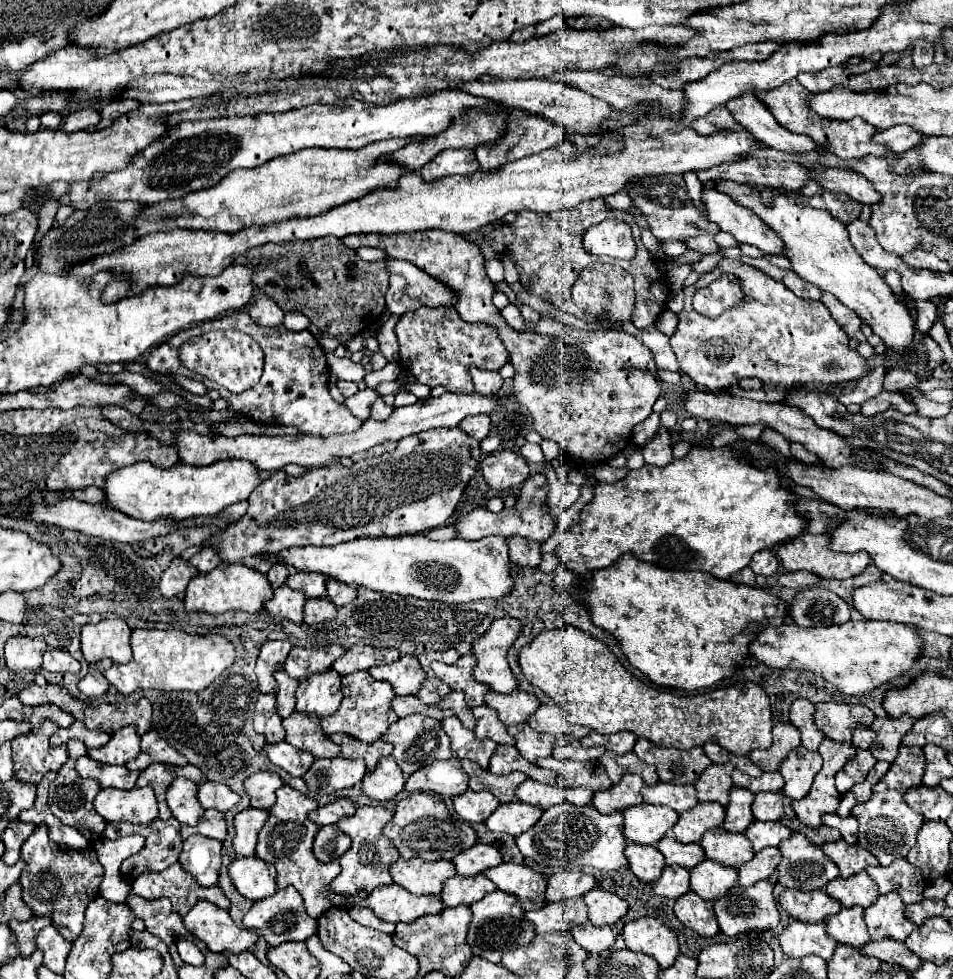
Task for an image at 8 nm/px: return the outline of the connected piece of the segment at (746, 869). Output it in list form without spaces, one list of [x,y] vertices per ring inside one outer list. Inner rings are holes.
[[[765,848],[753,856],[747,864],[739,866],[739,884],[741,886],[751,886],[759,880],[769,878],[781,862],[781,852],[779,848]]]

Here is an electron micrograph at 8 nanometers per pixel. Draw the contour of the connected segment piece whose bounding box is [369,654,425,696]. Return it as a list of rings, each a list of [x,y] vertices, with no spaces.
[[[405,654],[391,664],[373,666],[373,668],[369,668],[369,674],[375,680],[391,682],[395,694],[401,694],[401,696],[417,694],[417,688],[421,688],[423,680],[425,680],[425,672],[423,672],[421,664],[411,654]]]

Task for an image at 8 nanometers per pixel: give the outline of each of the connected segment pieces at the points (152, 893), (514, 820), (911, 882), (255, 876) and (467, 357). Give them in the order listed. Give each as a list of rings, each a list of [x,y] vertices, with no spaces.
[[[179,862],[161,872],[143,872],[133,880],[131,886],[133,894],[141,898],[168,898],[173,910],[181,916],[185,916],[199,900],[213,902],[223,910],[229,908],[229,900],[219,886],[199,886],[197,880],[185,872]]]
[[[513,800],[507,804],[501,804],[487,820],[485,826],[491,832],[501,832],[501,834],[511,834],[511,836],[519,836],[525,830],[529,830],[533,824],[537,824],[537,820],[541,818],[543,810],[539,806],[521,802],[521,800]]]
[[[905,858],[893,862],[891,866],[867,868],[867,874],[879,886],[879,894],[897,892],[903,898],[903,904],[913,904],[923,900],[925,880],[921,876],[921,870],[915,868]]]
[[[257,856],[237,858],[229,866],[229,874],[231,874],[231,880],[237,886],[237,890],[251,900],[269,898],[277,890],[273,864],[267,864],[265,860],[261,860]]]
[[[419,308],[407,312],[395,326],[399,338],[401,366],[415,374],[419,384],[445,386],[455,394],[471,394],[471,366],[481,370],[499,370],[509,360],[509,354],[499,338],[499,330],[489,324],[471,324],[461,320],[455,308]]]

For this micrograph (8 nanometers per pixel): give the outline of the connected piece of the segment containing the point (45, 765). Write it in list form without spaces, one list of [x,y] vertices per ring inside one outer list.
[[[43,720],[37,730],[13,738],[13,762],[15,778],[39,784],[41,778],[53,770],[57,772],[67,760],[65,746],[51,746],[49,738],[59,726],[53,720]]]

